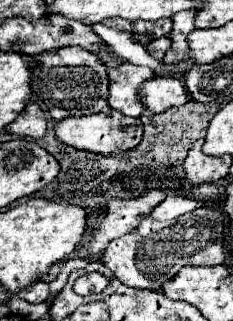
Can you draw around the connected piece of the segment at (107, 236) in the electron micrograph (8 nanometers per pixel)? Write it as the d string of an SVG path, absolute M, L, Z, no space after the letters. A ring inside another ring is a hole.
M151 190L145 192L139 198L129 198L129 200L109 200L109 210L105 212L105 218L101 218L101 226L97 226L97 234L89 238L85 248L91 254L99 254L105 250L105 246L123 234L129 234L131 230L137 228L139 220L147 214L153 212L153 208L165 200L165 192L161 190Z

